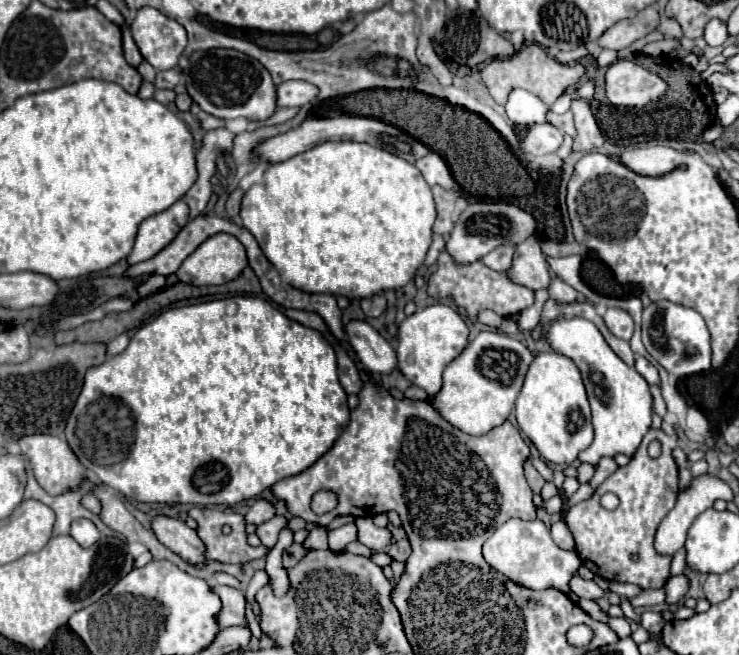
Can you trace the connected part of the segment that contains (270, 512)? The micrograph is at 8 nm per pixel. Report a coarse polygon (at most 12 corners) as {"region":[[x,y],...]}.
{"region":[[260,498],[246,512],[246,522],[264,524],[276,514],[274,504]]}

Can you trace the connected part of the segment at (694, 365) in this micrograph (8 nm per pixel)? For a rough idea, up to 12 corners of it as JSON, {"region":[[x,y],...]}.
{"region":[[668,300],[642,312],[642,344],[668,374],[710,370],[710,334]]}

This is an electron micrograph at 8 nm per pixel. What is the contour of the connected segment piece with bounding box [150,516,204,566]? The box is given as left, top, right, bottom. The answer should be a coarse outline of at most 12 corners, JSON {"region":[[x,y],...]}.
{"region":[[156,516],[154,536],[186,562],[202,566],[204,544],[182,520]]}

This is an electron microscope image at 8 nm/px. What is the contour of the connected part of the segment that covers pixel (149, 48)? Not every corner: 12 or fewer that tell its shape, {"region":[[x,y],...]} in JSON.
{"region":[[156,8],[130,30],[144,60],[170,70],[186,48],[182,24]]}

